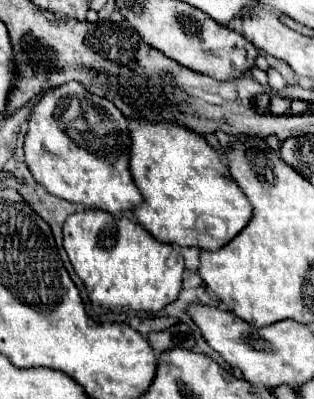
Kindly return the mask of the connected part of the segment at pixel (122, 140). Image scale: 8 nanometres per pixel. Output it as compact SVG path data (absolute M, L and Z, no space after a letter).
M69 82L69 84L57 86L45 92L41 100L33 106L27 124L29 124L29 130L25 134L25 144L23 144L25 162L33 178L41 186L45 186L47 192L63 200L83 204L87 208L107 210L113 216L121 216L123 210L131 210L133 206L141 204L141 194L135 182L131 180L131 174L127 178L127 150L125 148L129 148L129 138L125 130L125 116L117 110L113 102L91 94L79 82Z

